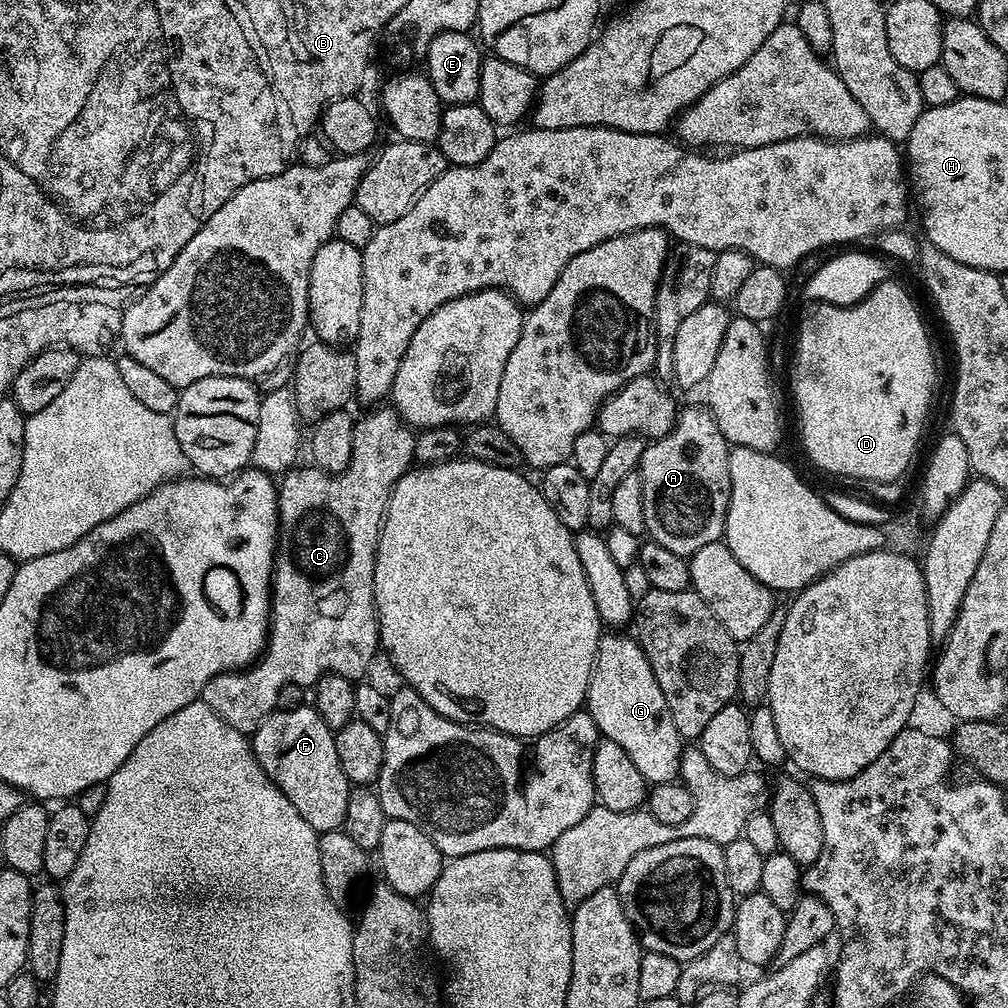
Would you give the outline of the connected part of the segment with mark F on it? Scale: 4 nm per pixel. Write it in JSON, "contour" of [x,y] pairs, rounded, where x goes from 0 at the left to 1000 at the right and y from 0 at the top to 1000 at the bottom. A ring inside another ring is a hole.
{"contour":[[[301,700],[283,706],[270,706],[256,719],[254,725],[249,727],[248,737],[250,747],[256,752],[260,764],[264,764],[264,768],[278,781],[280,788],[284,788],[284,792],[292,796],[292,804],[296,804],[296,808],[300,808],[300,812],[304,812],[304,815],[308,815],[308,819],[315,827],[340,822],[347,779],[339,764],[339,756],[335,756],[330,723],[325,722],[323,716],[319,716],[313,701]]]}

